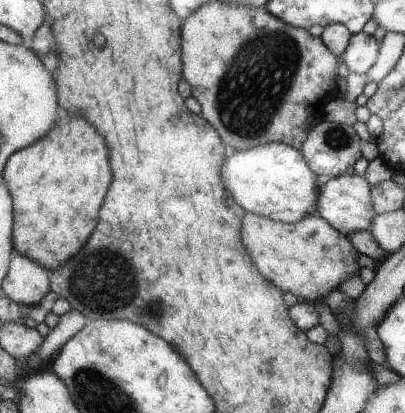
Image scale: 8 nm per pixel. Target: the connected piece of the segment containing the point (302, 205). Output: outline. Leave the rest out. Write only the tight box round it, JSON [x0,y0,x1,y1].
[223,143,323,225]

